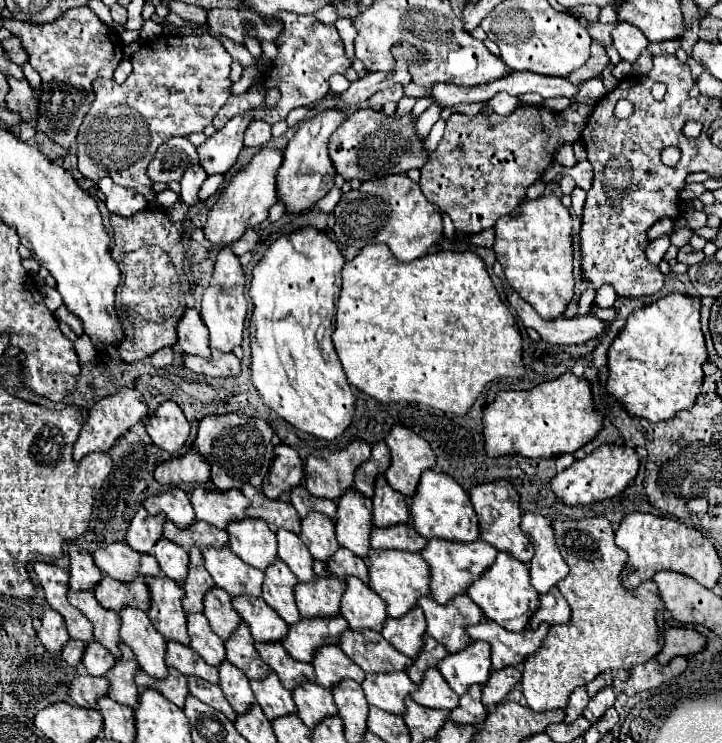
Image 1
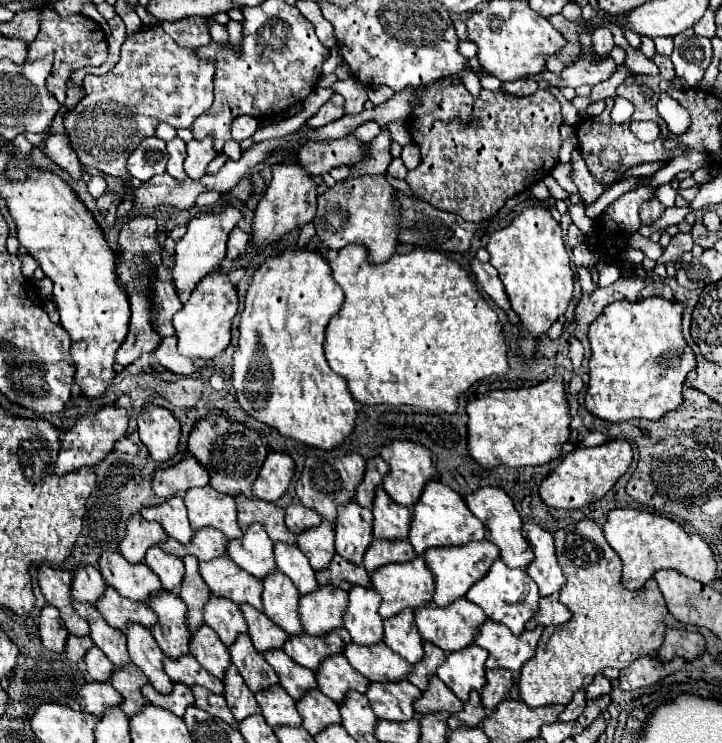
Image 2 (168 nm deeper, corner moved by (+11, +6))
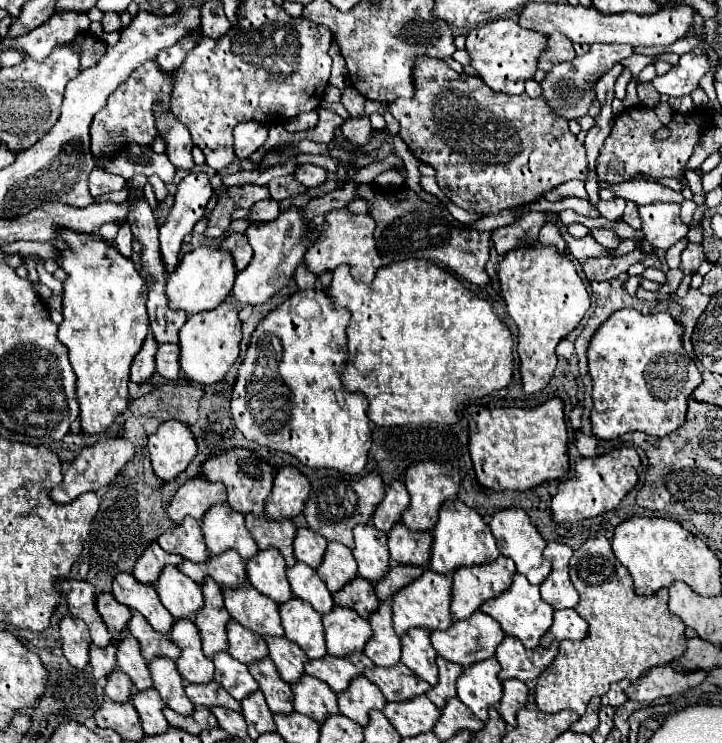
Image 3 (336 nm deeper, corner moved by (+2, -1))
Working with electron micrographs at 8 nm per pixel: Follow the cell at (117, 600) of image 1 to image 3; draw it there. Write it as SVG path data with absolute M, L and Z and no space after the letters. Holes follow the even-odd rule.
M132 611L132 619L128 621L128 631L138 639L142 657L146 661L150 661L156 655L178 659L178 655L180 655L178 645L174 645L166 633L154 633L154 629L150 629L150 625L146 625L146 619L140 613Z

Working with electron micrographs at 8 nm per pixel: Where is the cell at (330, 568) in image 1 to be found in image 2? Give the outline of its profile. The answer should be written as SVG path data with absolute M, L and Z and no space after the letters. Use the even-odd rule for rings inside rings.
M335 556L333 562L329 564L329 568L317 572L317 582L319 584L333 584L333 586L345 586L347 584L347 592L353 586L371 588L371 580L369 580L367 570L343 560L341 556Z

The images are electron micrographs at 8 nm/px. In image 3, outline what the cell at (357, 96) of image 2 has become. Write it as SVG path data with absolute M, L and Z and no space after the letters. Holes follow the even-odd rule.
M358 115L358 117L350 117L342 123L342 133L346 139L354 141L356 145L364 145L370 135L372 135L372 127L370 127L370 119L366 115Z

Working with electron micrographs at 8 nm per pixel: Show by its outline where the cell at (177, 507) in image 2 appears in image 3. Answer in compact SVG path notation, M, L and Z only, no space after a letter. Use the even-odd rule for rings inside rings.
M186 517L182 525L174 525L166 533L158 537L158 543L168 553L178 553L184 559L202 563L208 559L208 551L204 545L204 537L200 531L200 523L192 517Z

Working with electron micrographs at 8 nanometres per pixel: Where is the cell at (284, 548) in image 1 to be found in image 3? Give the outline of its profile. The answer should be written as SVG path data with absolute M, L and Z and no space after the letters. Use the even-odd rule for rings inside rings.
M296 563L294 567L288 567L286 577L290 581L292 593L296 597L308 601L320 615L328 613L334 607L334 601L332 601L332 595L328 591L326 583L308 565Z

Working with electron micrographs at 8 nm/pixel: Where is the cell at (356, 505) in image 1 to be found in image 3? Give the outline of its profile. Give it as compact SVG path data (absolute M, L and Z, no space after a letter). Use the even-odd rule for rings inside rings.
M374 525L354 527L354 559L358 563L358 575L376 583L390 569L388 557L388 537Z

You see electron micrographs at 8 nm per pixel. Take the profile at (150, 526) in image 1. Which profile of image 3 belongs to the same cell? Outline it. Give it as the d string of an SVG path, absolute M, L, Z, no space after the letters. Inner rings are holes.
M152 541L152 545L148 545L148 549L142 553L142 557L136 561L132 575L140 581L140 583L150 583L154 585L160 577L160 571L164 565L178 565L184 559L172 553L166 553L158 541Z

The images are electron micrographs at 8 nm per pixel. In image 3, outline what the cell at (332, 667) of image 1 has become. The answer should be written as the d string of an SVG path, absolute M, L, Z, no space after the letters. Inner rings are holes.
M364 675L354 677L354 681L350 681L350 689L346 689L346 693L338 693L340 713L350 717L352 721L356 721L362 727L368 723L368 711L382 709L384 703L386 703L386 699L380 693L380 689L372 681L368 681Z

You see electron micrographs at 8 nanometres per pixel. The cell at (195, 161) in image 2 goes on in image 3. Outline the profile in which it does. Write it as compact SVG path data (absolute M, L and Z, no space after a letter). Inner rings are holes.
M188 173L176 189L176 201L170 209L166 221L160 227L160 251L162 261L170 271L178 265L178 251L182 239L192 233L194 223L204 215L206 203L214 189L210 185L208 173Z

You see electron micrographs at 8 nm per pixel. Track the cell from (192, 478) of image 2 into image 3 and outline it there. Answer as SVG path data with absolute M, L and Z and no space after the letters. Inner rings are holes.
M202 475L188 479L172 497L168 505L168 515L174 523L182 523L186 515L196 521L218 501L226 501L226 487L222 483L210 483Z

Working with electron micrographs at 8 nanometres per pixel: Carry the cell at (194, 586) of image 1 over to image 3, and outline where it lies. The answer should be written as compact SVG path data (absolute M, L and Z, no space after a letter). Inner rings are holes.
M206 577L206 581L202 583L202 593L204 593L204 605L194 615L194 623L202 635L202 649L204 649L206 657L212 659L214 653L228 649L226 623L228 623L230 615L224 609L222 593L220 593L216 581L210 581Z

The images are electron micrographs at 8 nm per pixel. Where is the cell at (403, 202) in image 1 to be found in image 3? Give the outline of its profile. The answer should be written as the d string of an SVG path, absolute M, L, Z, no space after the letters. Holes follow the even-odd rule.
M338 209L338 211L330 211L326 213L326 221L324 225L318 227L318 239L316 243L310 245L310 249L304 255L306 267L314 273L320 275L324 271L334 271L338 265L348 263L352 267L352 273L356 279L370 283L376 275L376 271L384 265L382 257L378 253L378 245L374 241L374 219L368 213L356 215L352 211Z

